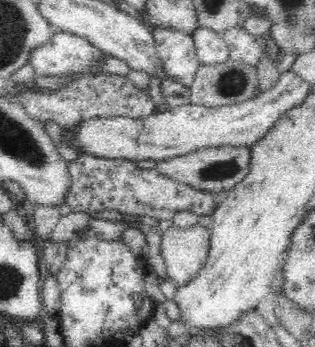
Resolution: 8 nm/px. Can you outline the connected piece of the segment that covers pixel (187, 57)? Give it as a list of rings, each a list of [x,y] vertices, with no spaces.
[[[153,28],[152,34],[166,75],[190,88],[200,66],[193,36],[166,28]]]

